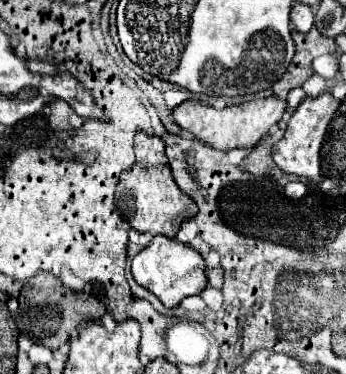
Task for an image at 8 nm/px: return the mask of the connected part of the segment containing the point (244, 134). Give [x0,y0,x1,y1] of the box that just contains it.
[173,96,287,150]

